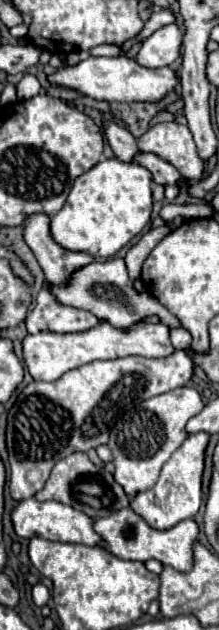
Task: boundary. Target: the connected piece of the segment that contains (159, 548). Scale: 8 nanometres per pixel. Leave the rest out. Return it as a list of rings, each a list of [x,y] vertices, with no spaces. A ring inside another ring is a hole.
[[[124,507],[106,517],[94,517],[92,525],[94,531],[100,535],[100,539],[106,543],[106,547],[110,549],[110,553],[116,555],[118,559],[132,559],[132,561],[158,559],[160,563],[170,565],[176,571],[192,569],[192,543],[198,537],[198,525],[192,519],[186,519],[168,531],[156,531],[130,507]]]

